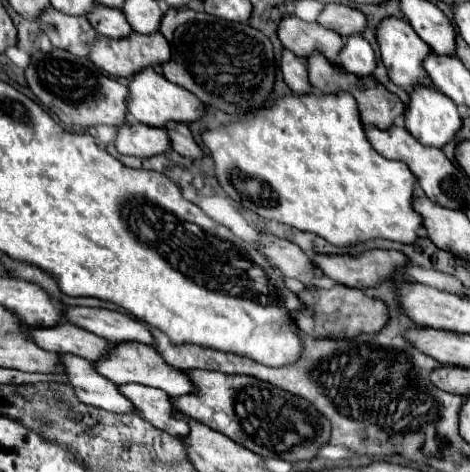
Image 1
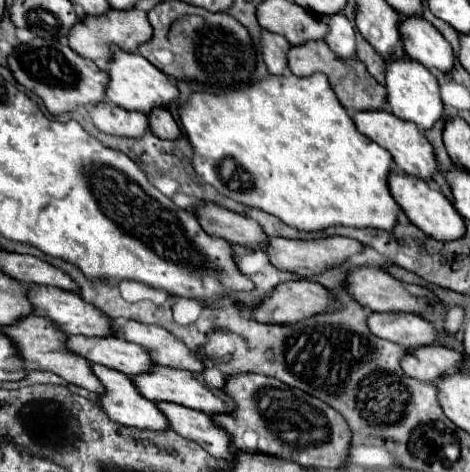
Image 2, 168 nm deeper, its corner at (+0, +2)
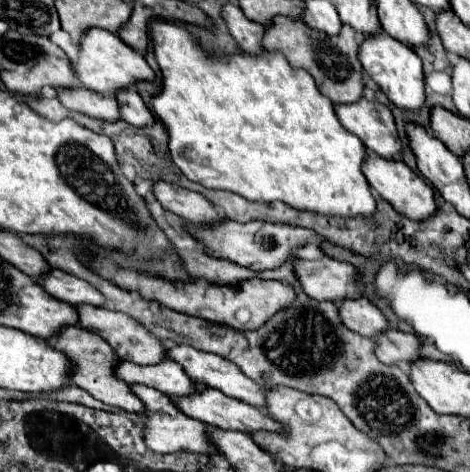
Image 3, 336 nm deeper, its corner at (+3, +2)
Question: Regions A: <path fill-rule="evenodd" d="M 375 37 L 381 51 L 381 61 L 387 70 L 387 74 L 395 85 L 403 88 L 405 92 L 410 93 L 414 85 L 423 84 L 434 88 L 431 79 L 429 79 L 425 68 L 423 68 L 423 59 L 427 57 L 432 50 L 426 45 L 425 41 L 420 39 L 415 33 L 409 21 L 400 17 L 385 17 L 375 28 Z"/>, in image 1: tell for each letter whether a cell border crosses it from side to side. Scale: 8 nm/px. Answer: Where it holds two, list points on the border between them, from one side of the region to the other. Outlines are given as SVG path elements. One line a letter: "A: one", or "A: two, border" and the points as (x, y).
A: one

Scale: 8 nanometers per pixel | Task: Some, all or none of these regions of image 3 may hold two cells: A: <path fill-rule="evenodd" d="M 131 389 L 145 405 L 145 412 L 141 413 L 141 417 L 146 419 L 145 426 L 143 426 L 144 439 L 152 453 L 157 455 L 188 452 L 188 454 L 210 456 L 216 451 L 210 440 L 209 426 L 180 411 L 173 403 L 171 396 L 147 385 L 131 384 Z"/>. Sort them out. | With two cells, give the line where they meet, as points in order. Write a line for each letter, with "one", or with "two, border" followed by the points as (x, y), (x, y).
A: one

